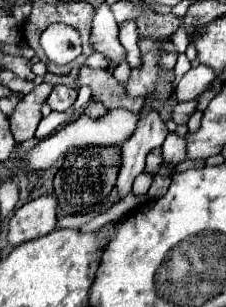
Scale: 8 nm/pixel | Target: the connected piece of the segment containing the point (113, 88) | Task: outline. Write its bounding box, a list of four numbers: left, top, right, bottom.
[77,66,144,112]

